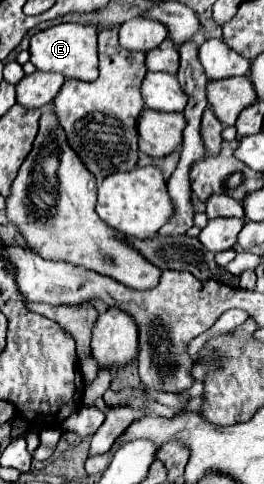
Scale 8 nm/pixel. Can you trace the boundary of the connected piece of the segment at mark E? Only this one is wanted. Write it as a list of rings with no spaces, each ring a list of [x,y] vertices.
[[[62,23],[38,31],[30,39],[30,61],[40,71],[62,73],[66,79],[96,81],[98,79],[98,51],[96,51],[96,27],[94,25],[76,25]]]

